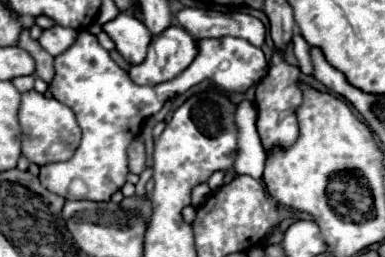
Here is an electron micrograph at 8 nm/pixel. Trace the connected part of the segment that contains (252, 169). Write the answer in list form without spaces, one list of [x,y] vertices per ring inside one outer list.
[[[242,101],[236,111],[238,123],[238,155],[234,163],[234,171],[238,175],[250,175],[254,179],[262,177],[266,151],[260,143],[256,131],[256,109],[250,101]]]

